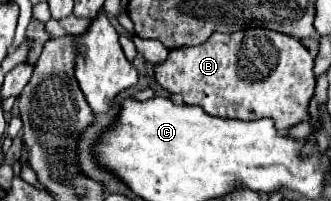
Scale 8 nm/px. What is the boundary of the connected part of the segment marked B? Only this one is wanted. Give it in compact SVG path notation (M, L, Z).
M249 28L235 34L215 32L215 36L207 40L207 44L171 50L169 58L163 64L155 66L155 80L171 94L179 94L185 104L201 106L211 116L237 120L273 118L277 128L285 132L295 124L309 120L309 106L315 98L313 64L313 56L297 38L273 30Z

